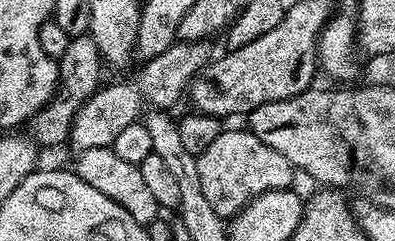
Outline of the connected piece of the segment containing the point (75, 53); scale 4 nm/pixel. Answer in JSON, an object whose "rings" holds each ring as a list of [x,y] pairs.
{"rings":[[[89,35],[84,37],[72,37],[64,55],[57,58],[58,62],[58,91],[54,98],[41,109],[29,122],[28,129],[33,140],[39,146],[58,145],[67,140],[70,135],[70,128],[74,122],[74,116],[80,107],[88,100],[92,94],[97,93],[103,84],[102,69],[104,62],[96,43]]]}

